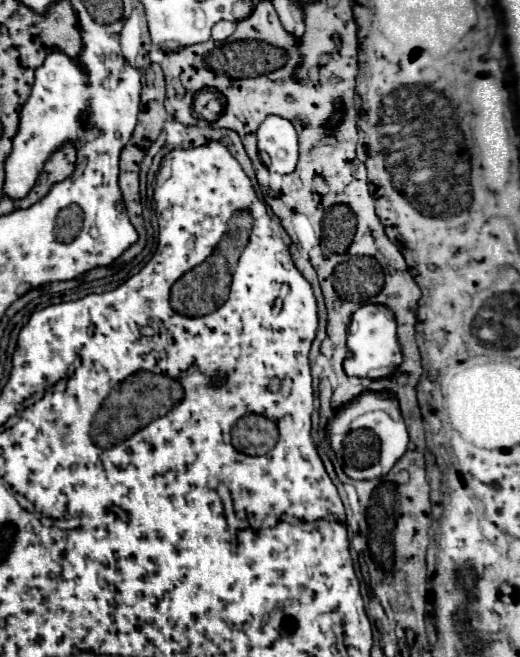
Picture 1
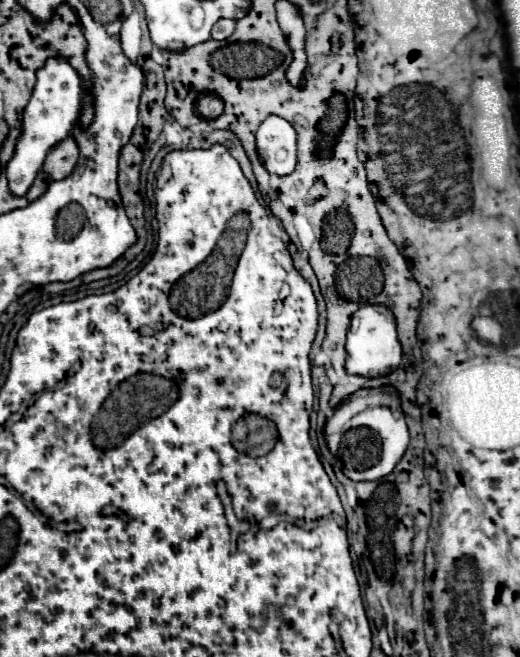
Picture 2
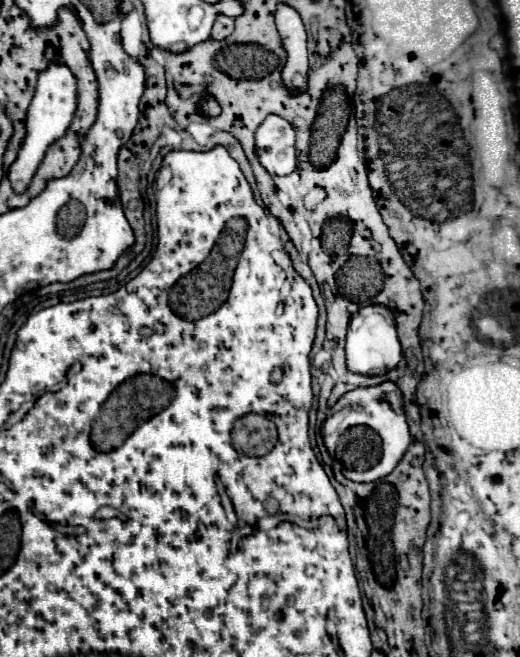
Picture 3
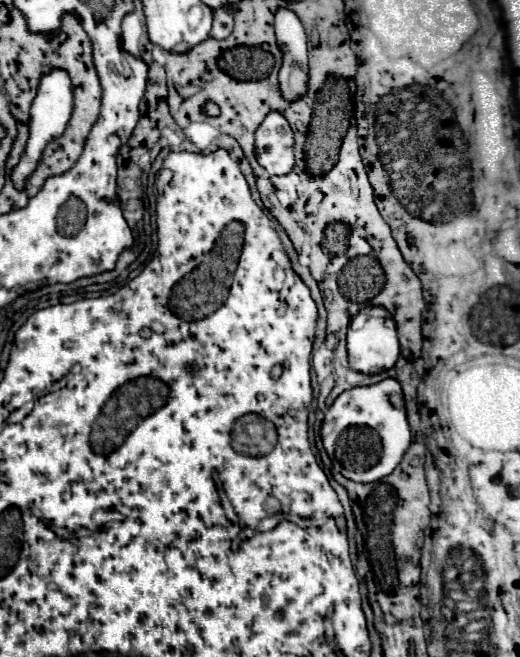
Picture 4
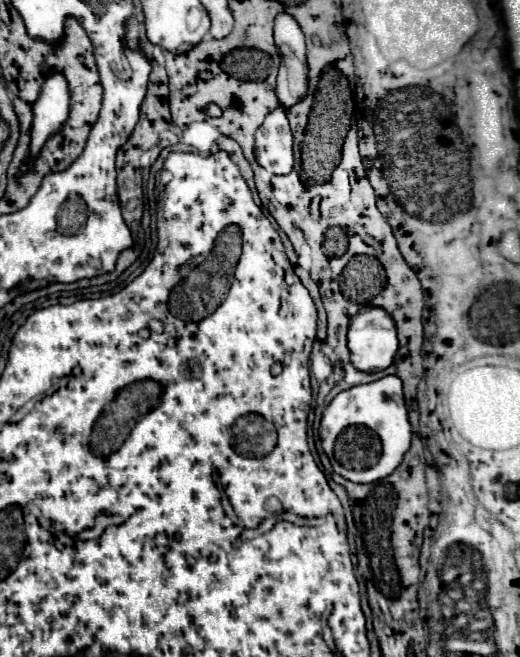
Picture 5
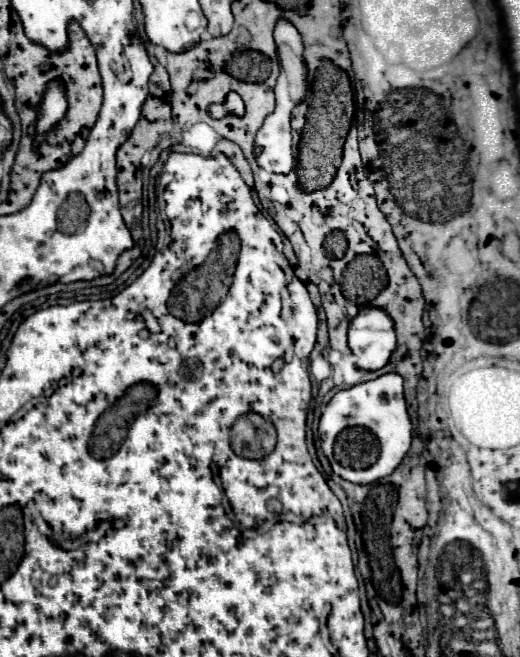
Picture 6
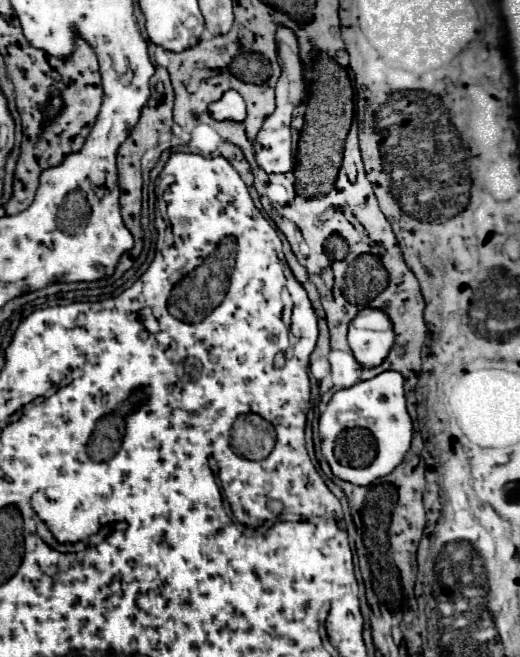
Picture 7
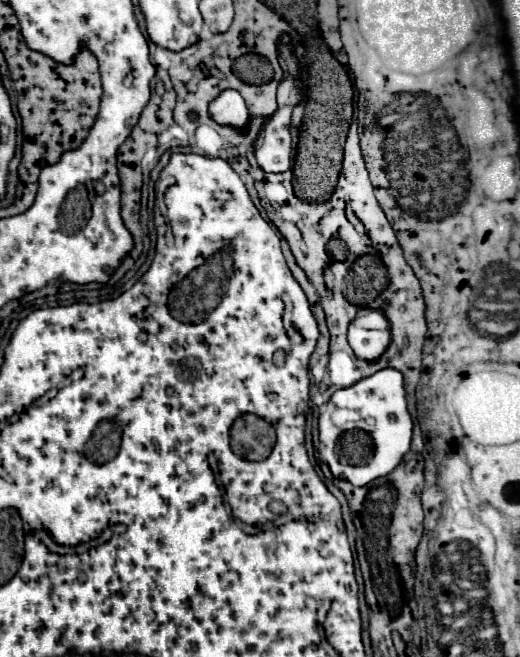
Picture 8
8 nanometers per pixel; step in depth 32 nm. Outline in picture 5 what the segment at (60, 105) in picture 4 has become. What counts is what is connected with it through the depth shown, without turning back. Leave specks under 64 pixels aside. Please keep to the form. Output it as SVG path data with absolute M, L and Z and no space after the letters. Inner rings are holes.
M52 74L44 78L40 96L32 106L32 112L34 112L34 120L32 120L28 154L30 158L36 158L44 142L50 138L50 132L60 132L68 118L70 90L64 74Z

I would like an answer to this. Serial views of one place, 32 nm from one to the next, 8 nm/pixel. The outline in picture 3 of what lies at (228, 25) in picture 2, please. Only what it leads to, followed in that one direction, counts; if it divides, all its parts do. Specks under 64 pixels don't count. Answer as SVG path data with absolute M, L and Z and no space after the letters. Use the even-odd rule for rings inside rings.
M224 15L218 16L211 30L211 38L214 38L214 40L224 40L230 32L234 31L234 26L234 18Z

